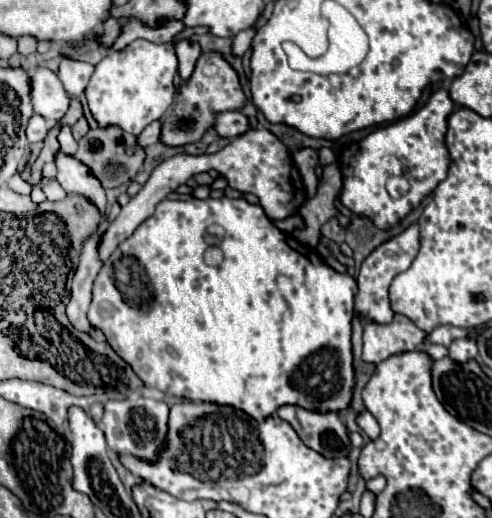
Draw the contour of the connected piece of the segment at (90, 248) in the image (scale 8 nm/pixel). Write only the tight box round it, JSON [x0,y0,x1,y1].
[67,235,103,333]

